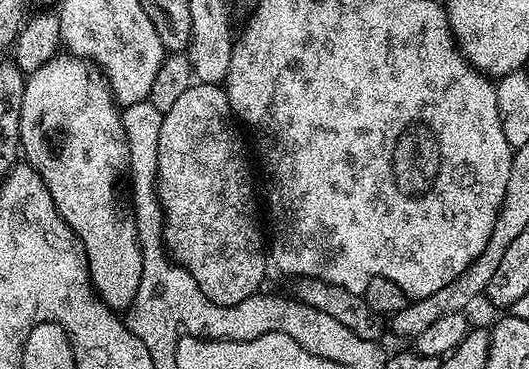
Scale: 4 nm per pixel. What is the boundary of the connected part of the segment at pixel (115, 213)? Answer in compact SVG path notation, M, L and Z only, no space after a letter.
M58 53L39 69L28 72L19 117L19 137L19 151L24 162L41 174L41 180L51 193L51 201L55 201L55 209L77 234L77 240L85 250L93 290L111 310L124 312L132 305L139 289L139 277L143 277L143 253L137 236L137 220L132 214L124 215L117 204L117 171L126 170L129 149L125 146L121 111L105 76L89 60L68 53Z

